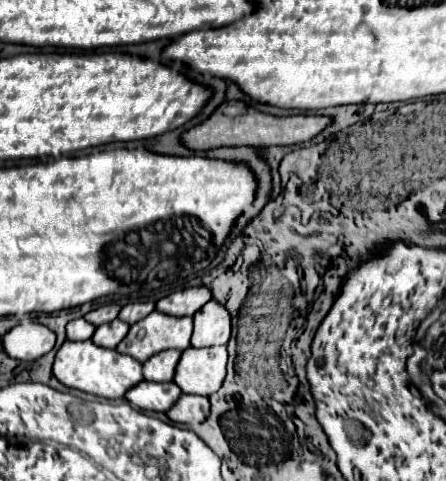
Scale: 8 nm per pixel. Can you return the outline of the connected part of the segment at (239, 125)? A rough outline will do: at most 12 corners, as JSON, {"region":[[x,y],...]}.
{"region":[[225,101],[181,135],[191,151],[295,145],[329,117],[273,117]]}

